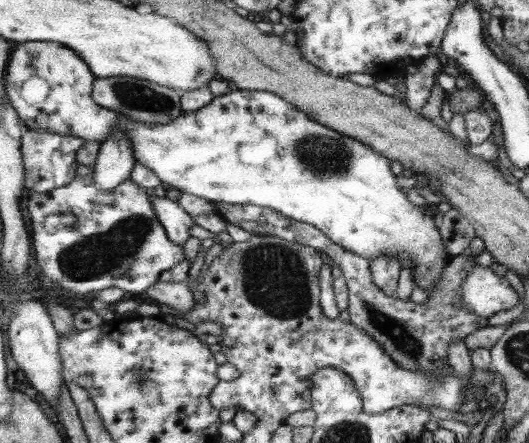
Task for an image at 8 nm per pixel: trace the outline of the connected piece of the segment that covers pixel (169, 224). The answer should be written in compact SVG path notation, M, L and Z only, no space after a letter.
M150 194L150 196L156 215L165 226L170 240L183 249L187 239L191 238L189 228L194 224L194 217L186 209L181 208L177 201L169 200L167 197L154 196L154 194Z

